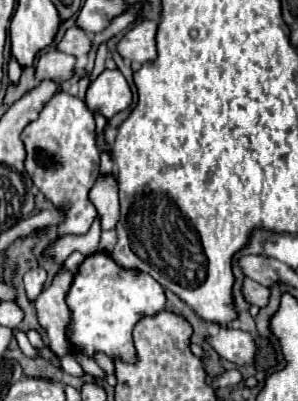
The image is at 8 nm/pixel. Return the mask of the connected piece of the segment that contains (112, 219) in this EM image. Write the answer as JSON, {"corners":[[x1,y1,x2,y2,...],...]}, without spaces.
{"corners":[[99,173,97,181,89,189,89,201,97,209,101,229,113,229,119,221,117,177,113,173]]}

